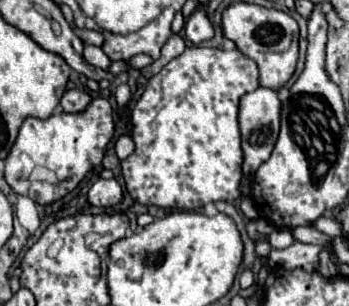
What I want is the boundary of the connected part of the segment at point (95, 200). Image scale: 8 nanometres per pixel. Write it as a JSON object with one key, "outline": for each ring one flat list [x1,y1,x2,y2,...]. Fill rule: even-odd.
{"outline":[[99,178,87,192,87,200,91,206,113,206,121,200,121,186,115,178,111,180,103,180]]}

